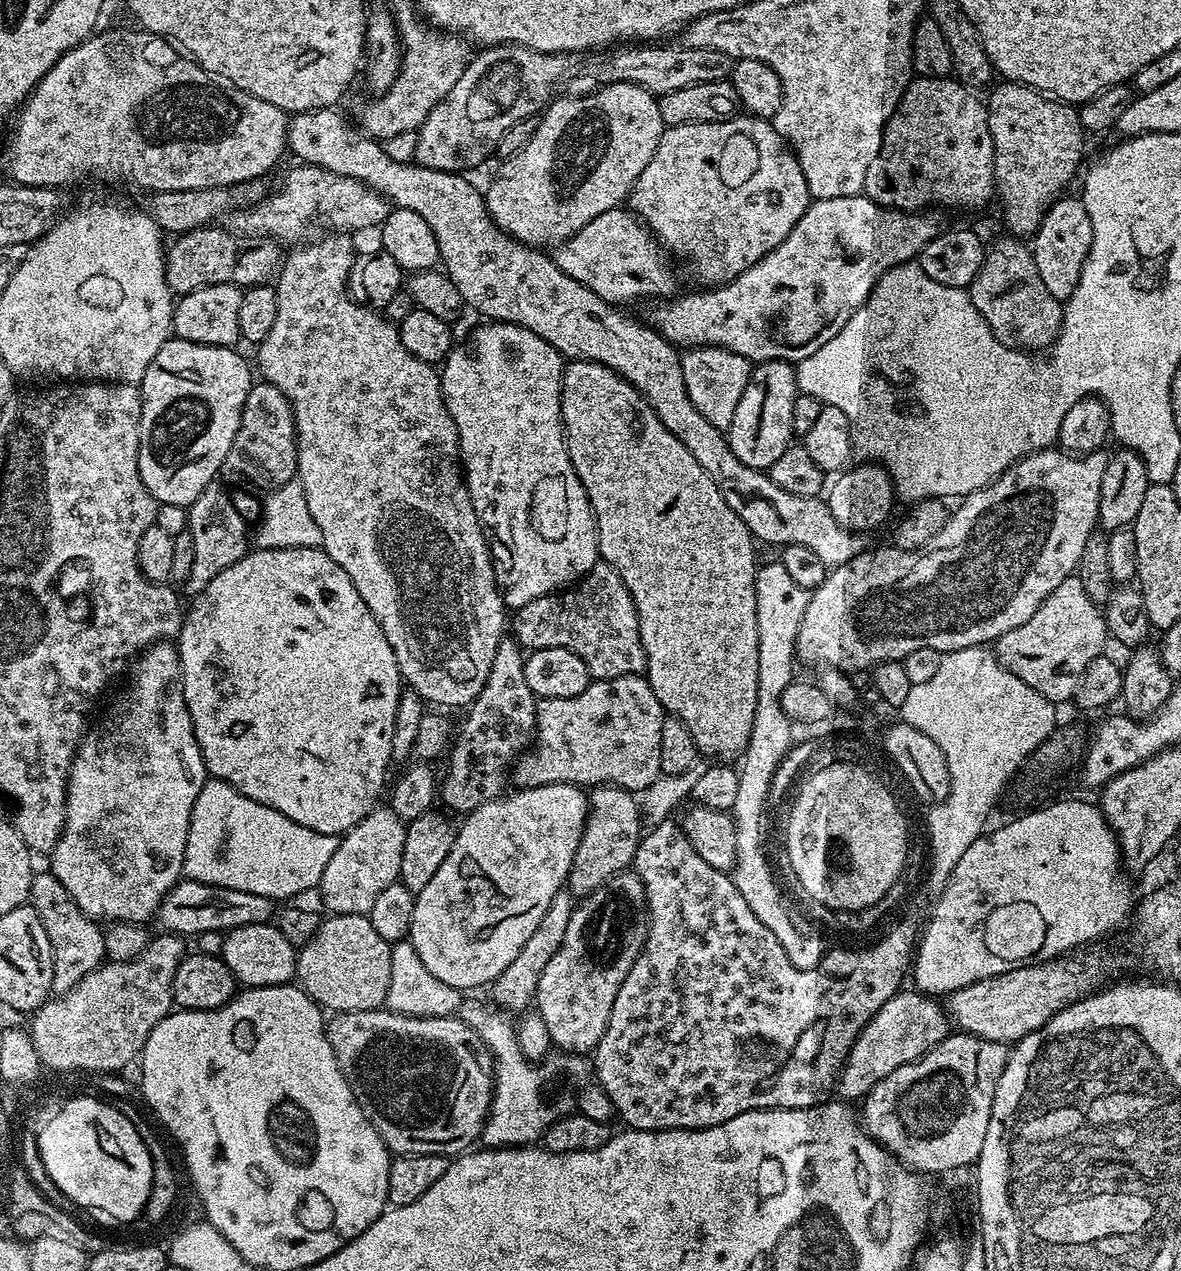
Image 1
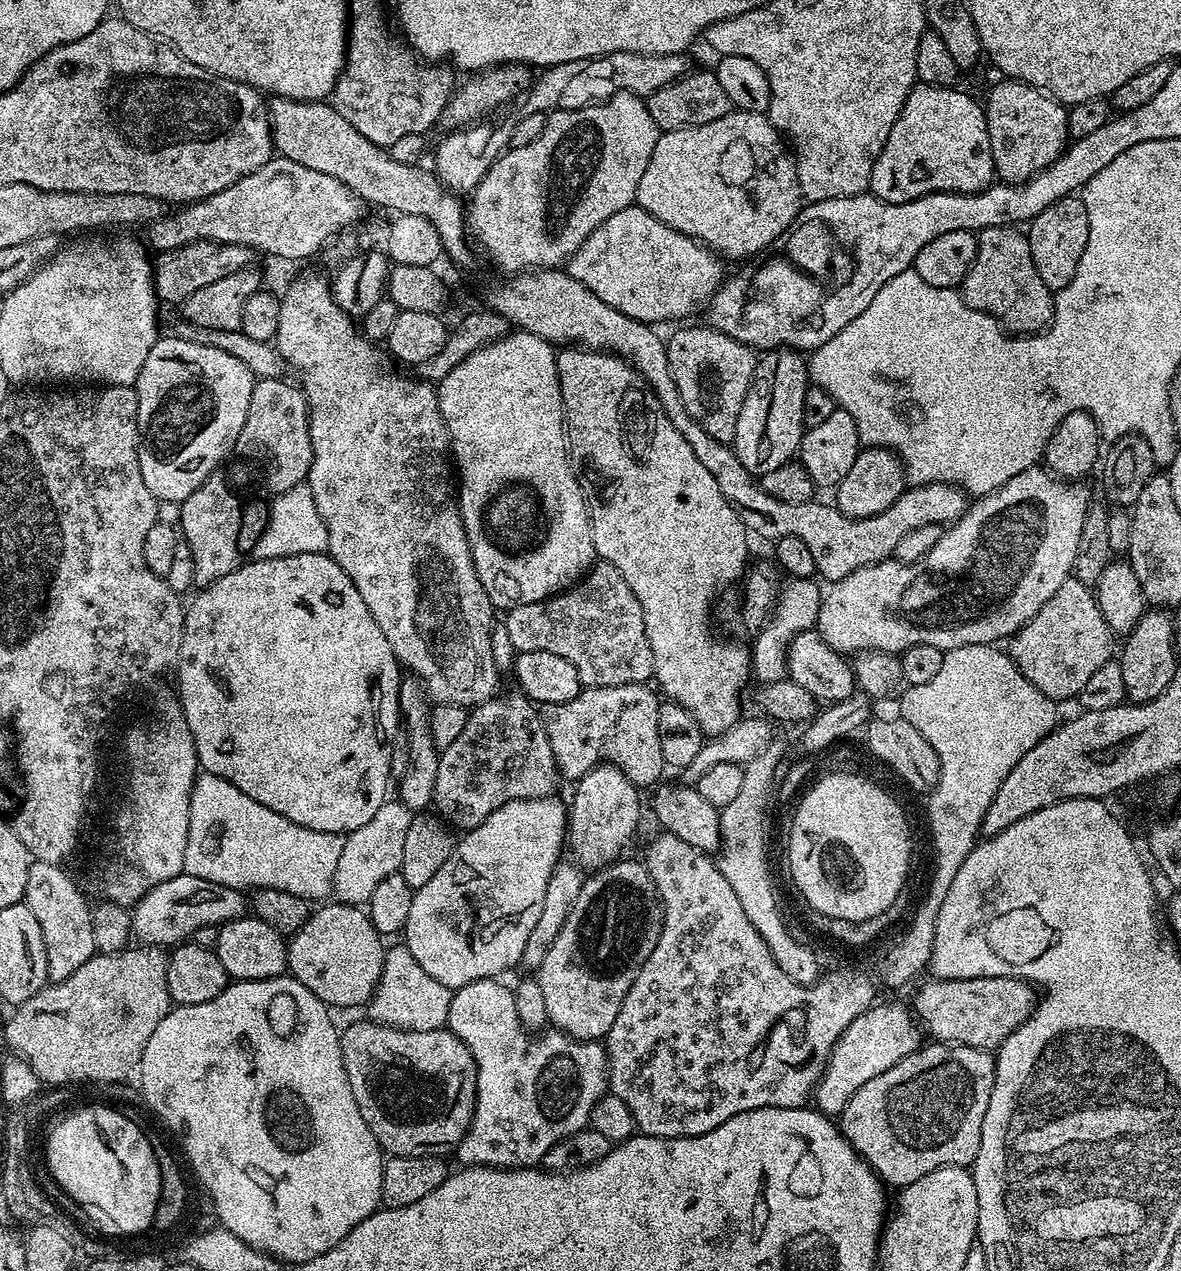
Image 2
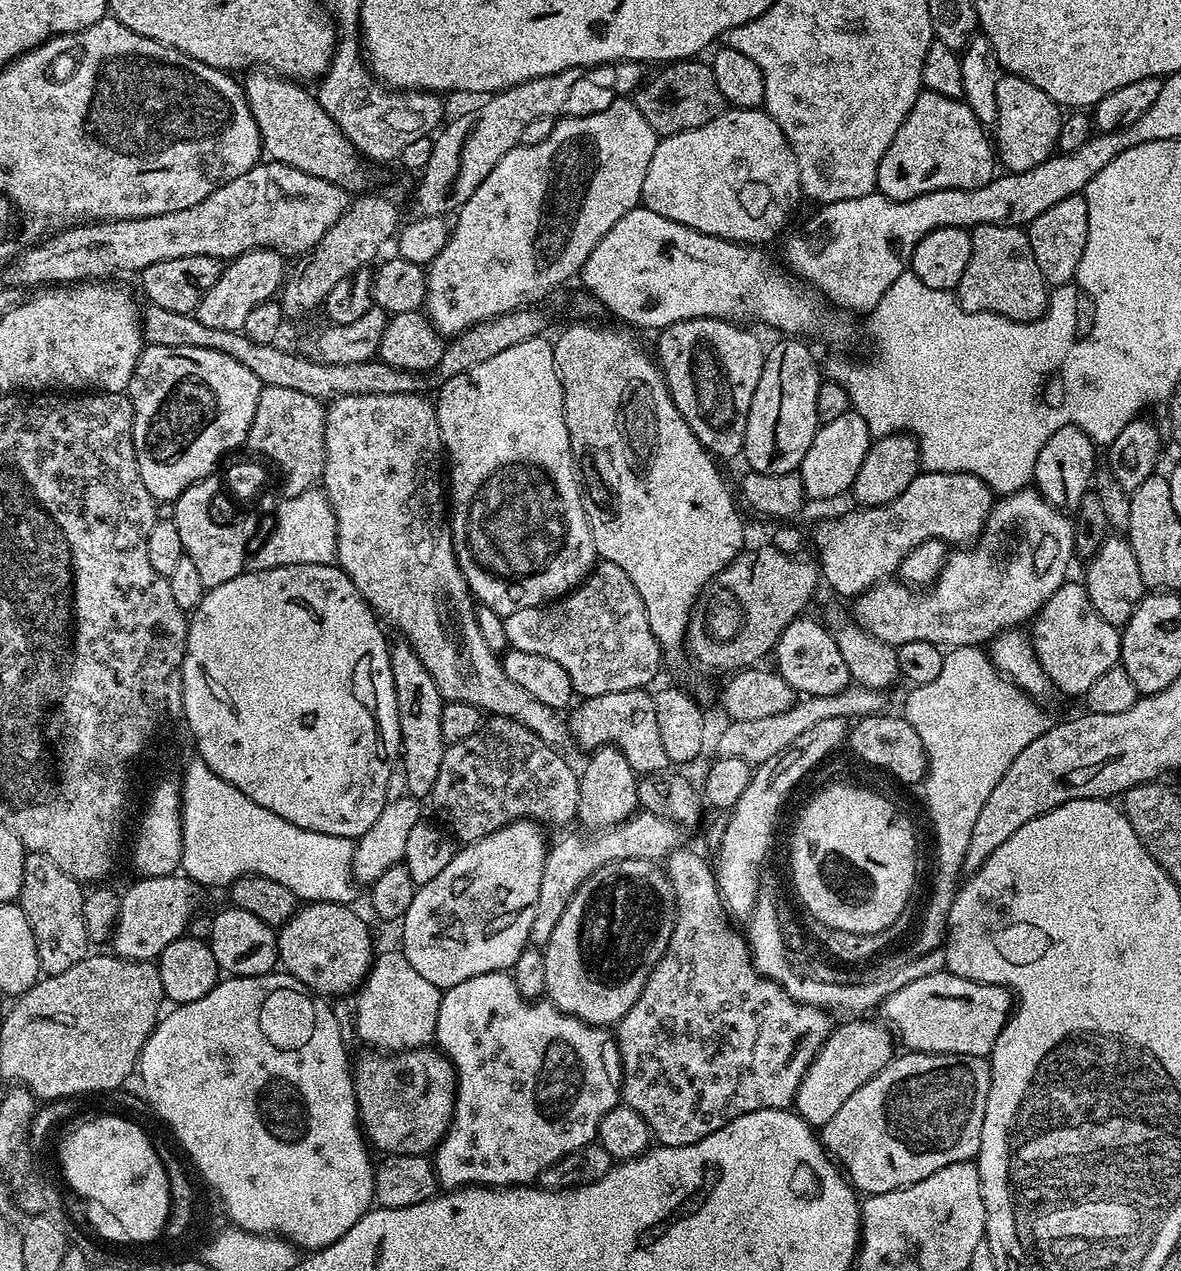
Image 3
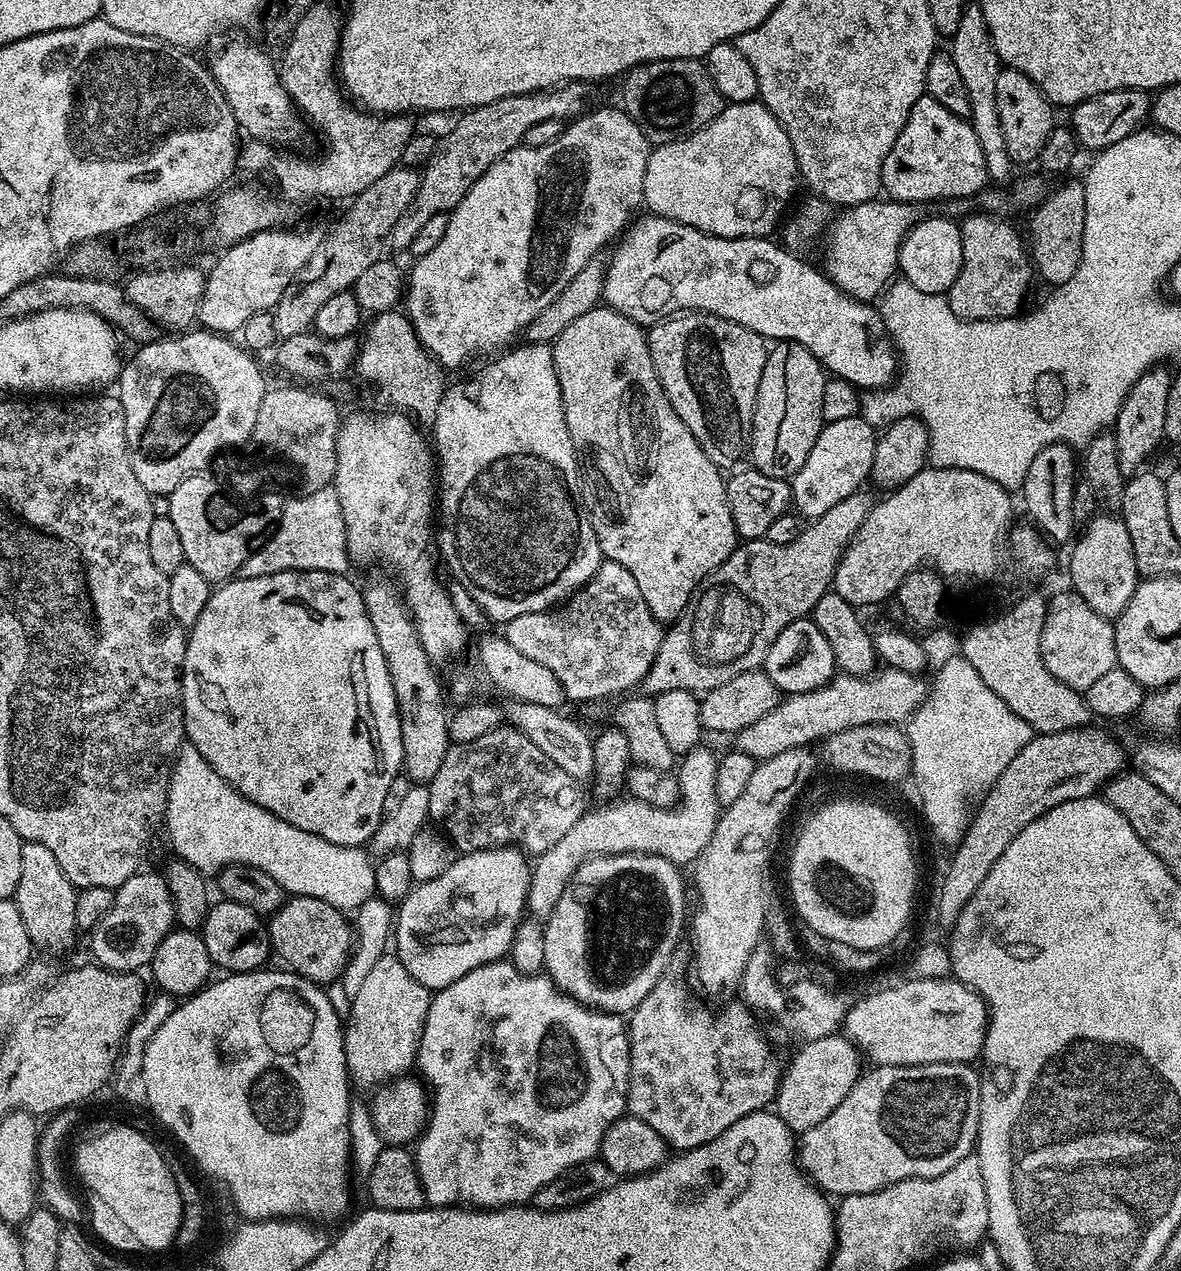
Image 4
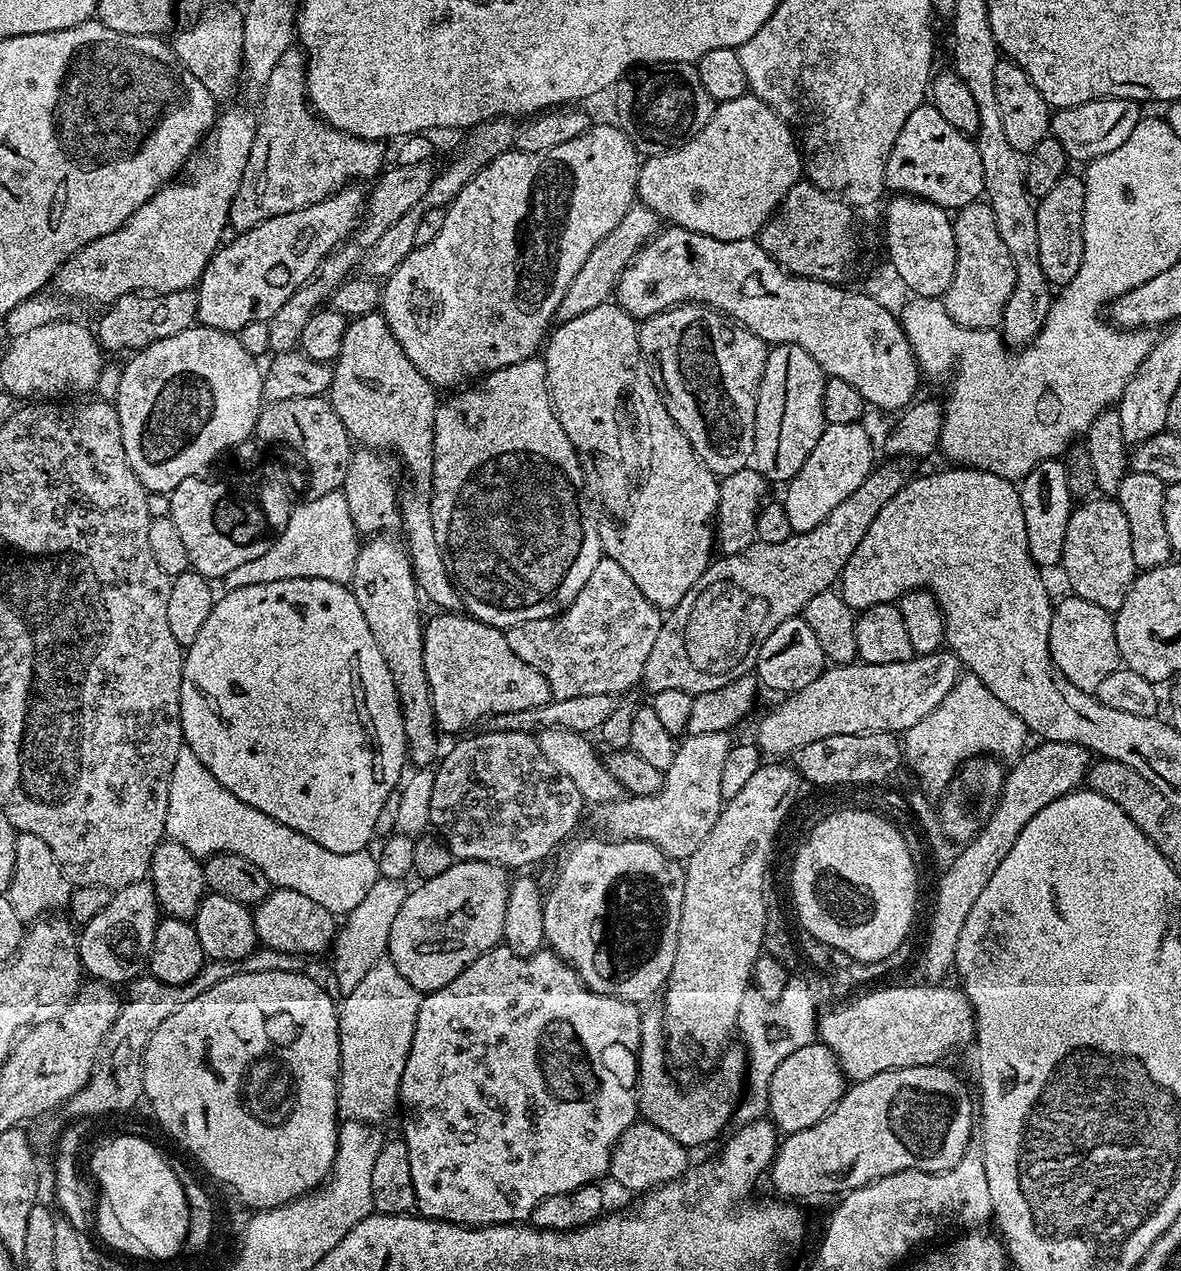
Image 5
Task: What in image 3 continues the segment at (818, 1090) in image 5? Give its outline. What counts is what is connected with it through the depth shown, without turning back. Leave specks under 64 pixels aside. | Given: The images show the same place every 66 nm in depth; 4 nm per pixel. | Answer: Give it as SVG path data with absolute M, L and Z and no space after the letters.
M852 1018L841 1024L844 1024L841 1028L840 1025L833 1027L832 1033L810 1062L796 1091L796 1115L816 1130L823 1128L830 1118L834 1118L834 1114L838 1114L842 1102L846 1102L846 1098L850 1098L858 1086L870 1082L870 1078L874 1078L874 1074L878 1074L878 1070L882 1070L894 1058L893 1037L879 1023L871 1024L868 1018Z

